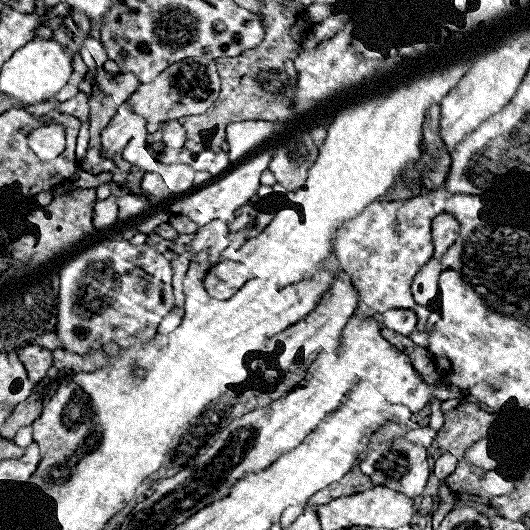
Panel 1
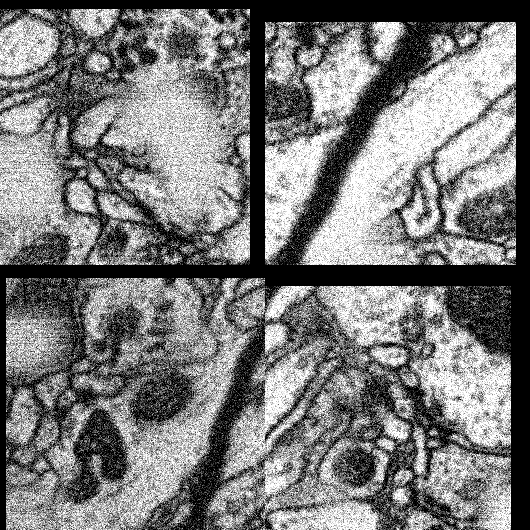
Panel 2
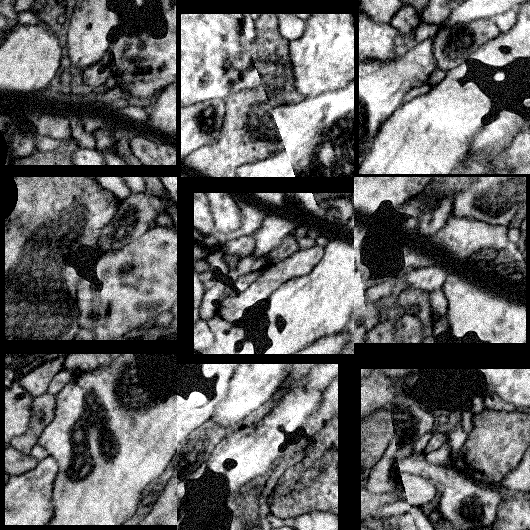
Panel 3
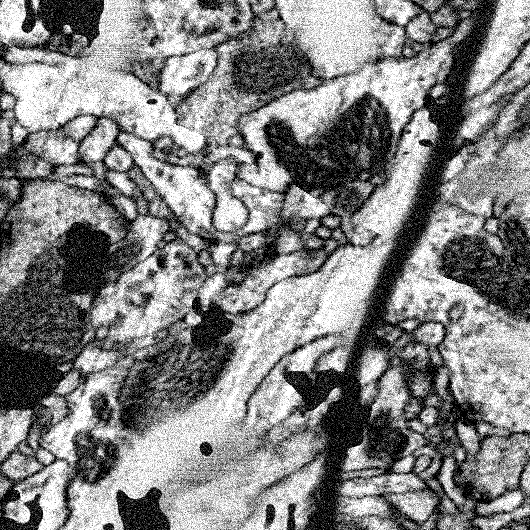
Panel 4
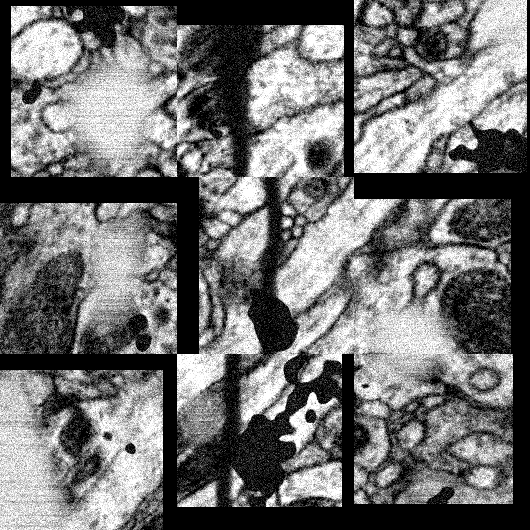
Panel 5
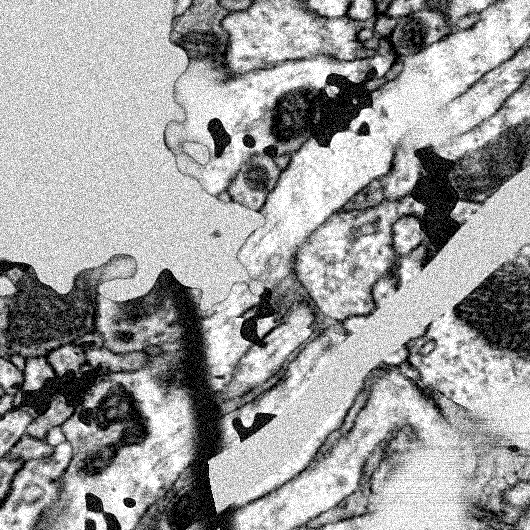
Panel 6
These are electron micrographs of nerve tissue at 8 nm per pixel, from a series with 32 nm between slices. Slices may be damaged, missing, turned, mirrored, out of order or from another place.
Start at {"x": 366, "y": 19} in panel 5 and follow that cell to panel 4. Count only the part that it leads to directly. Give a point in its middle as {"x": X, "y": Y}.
{"x": 420, "y": 31}

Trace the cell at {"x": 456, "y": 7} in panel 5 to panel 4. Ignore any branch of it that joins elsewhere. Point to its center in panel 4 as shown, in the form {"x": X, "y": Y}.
{"x": 448, "y": 17}

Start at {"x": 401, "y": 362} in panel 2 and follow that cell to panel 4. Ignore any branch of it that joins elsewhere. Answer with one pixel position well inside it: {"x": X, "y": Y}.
{"x": 431, "y": 334}

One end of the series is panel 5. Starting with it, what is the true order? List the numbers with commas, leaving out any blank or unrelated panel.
5, 1, 6, 2, 3, 4

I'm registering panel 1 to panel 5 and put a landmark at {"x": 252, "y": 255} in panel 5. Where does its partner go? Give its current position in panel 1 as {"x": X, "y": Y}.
{"x": 216, "y": 251}

